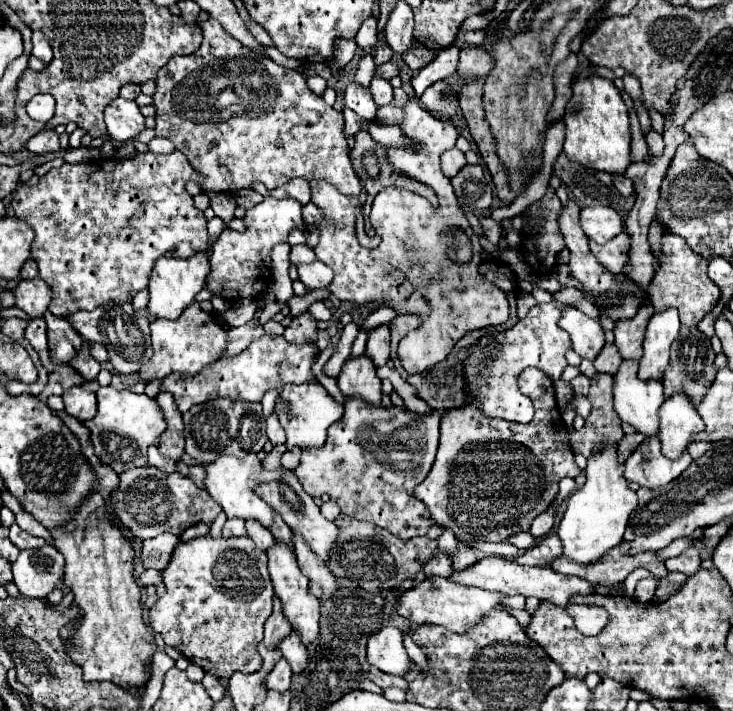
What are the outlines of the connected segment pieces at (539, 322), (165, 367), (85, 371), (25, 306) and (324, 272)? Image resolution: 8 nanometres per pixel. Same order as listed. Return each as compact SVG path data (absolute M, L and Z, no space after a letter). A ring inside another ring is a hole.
M552 300L548 304L538 304L514 328L504 332L494 332L492 336L484 336L474 344L470 358L464 362L466 390L468 390L468 400L478 400L482 404L484 414L508 422L522 422L522 424L532 420L534 416L532 400L516 390L516 378L528 366L536 366L544 370L552 380L560 378L560 374L568 366L564 354L566 350L570 350L568 332L564 332L558 326L564 306L566 304L558 300Z
M196 302L188 306L178 320L164 320L164 318L152 320L150 332L152 332L154 356L138 372L144 382L150 382L154 378L162 380L170 372L198 374L198 370L202 370L204 366L220 360L222 350L226 346L226 328L218 324L218 320L212 314L202 312Z
M84 340L82 348L78 350L78 354L70 360L72 368L78 370L86 380L96 380L98 372L100 372L100 364L90 356L90 344L88 340Z
M40 278L22 280L14 290L14 298L16 298L16 306L24 310L28 316L42 316L48 310L52 290Z
M316 260L312 264L298 264L298 278L308 290L316 290L316 288L326 288L332 282L334 274L332 268Z

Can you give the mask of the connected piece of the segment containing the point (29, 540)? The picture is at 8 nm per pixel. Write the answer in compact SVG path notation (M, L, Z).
M12 524L10 526L10 540L20 548L20 550L26 550L26 548L40 548L46 544L44 538L36 538L28 532L24 532L18 524Z

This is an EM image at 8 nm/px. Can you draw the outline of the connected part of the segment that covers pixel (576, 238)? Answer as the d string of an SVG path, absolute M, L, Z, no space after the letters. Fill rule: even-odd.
M568 200L568 204L562 206L562 212L558 216L558 224L560 224L560 234L564 238L564 244L566 248L570 250L570 270L572 270L572 276L576 280L580 280L596 298L596 304L602 306L600 314L606 314L610 316L612 320L622 320L622 318L632 318L636 314L636 310L640 308L640 304L644 302L644 298L648 298L636 284L632 284L632 280L628 280L624 274L612 274L608 272L598 260L596 256L590 252L588 248L588 238L586 234L582 232L580 228L580 222L578 222L578 216L580 216L580 208L574 200Z

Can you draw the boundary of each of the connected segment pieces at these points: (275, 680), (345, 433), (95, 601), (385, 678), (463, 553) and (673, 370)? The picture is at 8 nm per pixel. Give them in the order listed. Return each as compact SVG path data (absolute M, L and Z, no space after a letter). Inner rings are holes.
M282 658L274 670L268 674L268 680L266 680L266 686L268 690L276 690L276 692L286 692L290 688L290 676L292 676L292 670L288 666L288 662Z
M362 398L344 402L344 416L328 428L328 440L320 448L304 448L294 474L310 496L328 494L344 514L372 522L400 540L426 536L434 524L430 512L414 496L414 488L428 476L436 448L440 412L416 414L406 408L360 404Z
M60 412L62 422L78 436L84 458L90 462L98 486L84 498L72 520L62 530L50 530L54 546L66 558L64 586L74 594L74 606L80 610L80 618L64 626L62 638L68 642L68 654L84 670L84 680L108 680L126 690L144 688L150 674L148 664L152 664L152 654L156 652L154 632L144 624L140 586L134 580L134 550L130 540L120 532L120 528L108 518L106 500L118 488L118 474L94 454L89 430L76 418Z
M370 666L370 670L368 670L368 678L370 678L376 686L380 686L380 688L386 688L386 686L396 686L396 688L402 688L402 690L408 688L408 684L404 682L404 678L386 674L386 672L382 672L382 670L374 668L374 666Z
M460 546L460 548L452 554L452 566L454 566L454 570L468 568L468 566L472 566L472 562L476 562L476 554L474 554L474 550L468 548L468 546Z
M680 326L680 334L672 342L670 364L668 364L664 378L662 378L664 398L670 398L672 392L676 392L676 390L684 390L686 394L690 394L694 404L698 404L700 398L704 396L704 390L708 388L708 384L716 376L714 358L716 358L716 352L710 346L710 338L706 338L696 326Z

